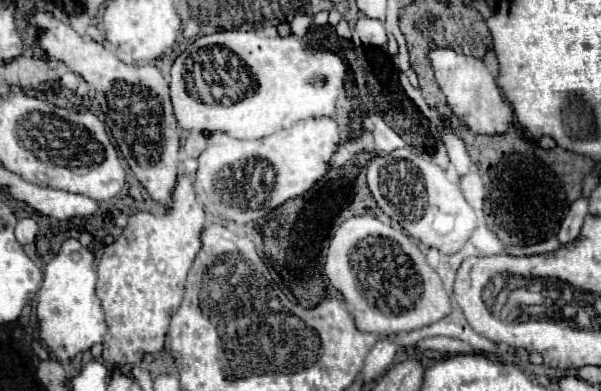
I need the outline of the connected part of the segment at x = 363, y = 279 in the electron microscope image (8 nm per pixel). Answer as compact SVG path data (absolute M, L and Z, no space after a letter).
M370 215L350 217L340 225L330 241L324 271L344 295L360 331L378 327L380 335L414 331L440 321L452 309L442 279L426 263L414 239Z

